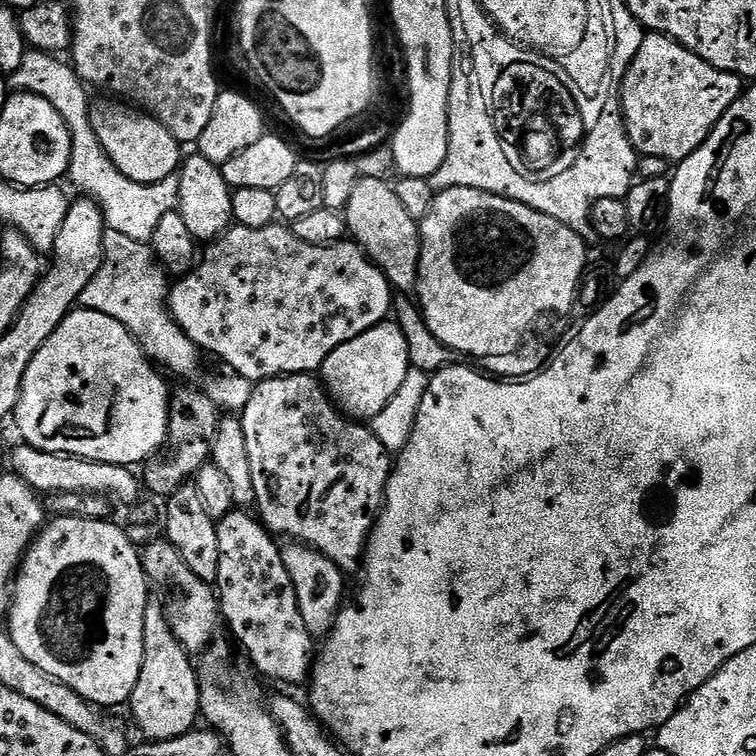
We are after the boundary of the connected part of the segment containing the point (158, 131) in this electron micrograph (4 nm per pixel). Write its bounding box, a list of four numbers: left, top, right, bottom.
[88,98,182,184]

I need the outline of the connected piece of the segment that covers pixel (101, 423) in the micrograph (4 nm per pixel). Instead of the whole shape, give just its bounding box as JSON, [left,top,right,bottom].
[14,310,170,466]

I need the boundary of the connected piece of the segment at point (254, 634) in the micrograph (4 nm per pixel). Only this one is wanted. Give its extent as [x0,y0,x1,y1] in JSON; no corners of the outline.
[214,510,314,684]

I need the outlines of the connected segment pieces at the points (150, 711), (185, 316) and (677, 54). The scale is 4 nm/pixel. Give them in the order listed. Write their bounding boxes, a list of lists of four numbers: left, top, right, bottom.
[[130,599,201,741],[168,222,394,382],[620,32,741,162]]

